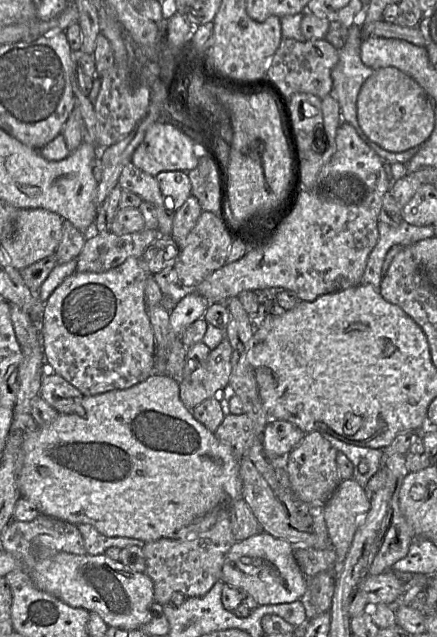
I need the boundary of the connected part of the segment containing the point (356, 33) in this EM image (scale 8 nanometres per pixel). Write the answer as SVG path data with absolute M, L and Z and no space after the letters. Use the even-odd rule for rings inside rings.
M353 25L349 28L349 33L345 45L339 50L339 60L332 70L332 91L331 94L337 99L343 121L351 124L357 131L360 138L371 147L379 157L387 163L404 163L406 164L420 149L414 147L403 152L390 152L381 148L378 144L371 141L363 132L357 119L357 99L359 92L366 80L374 73L375 70L366 66L360 59L360 45L363 40L362 28L359 25Z

